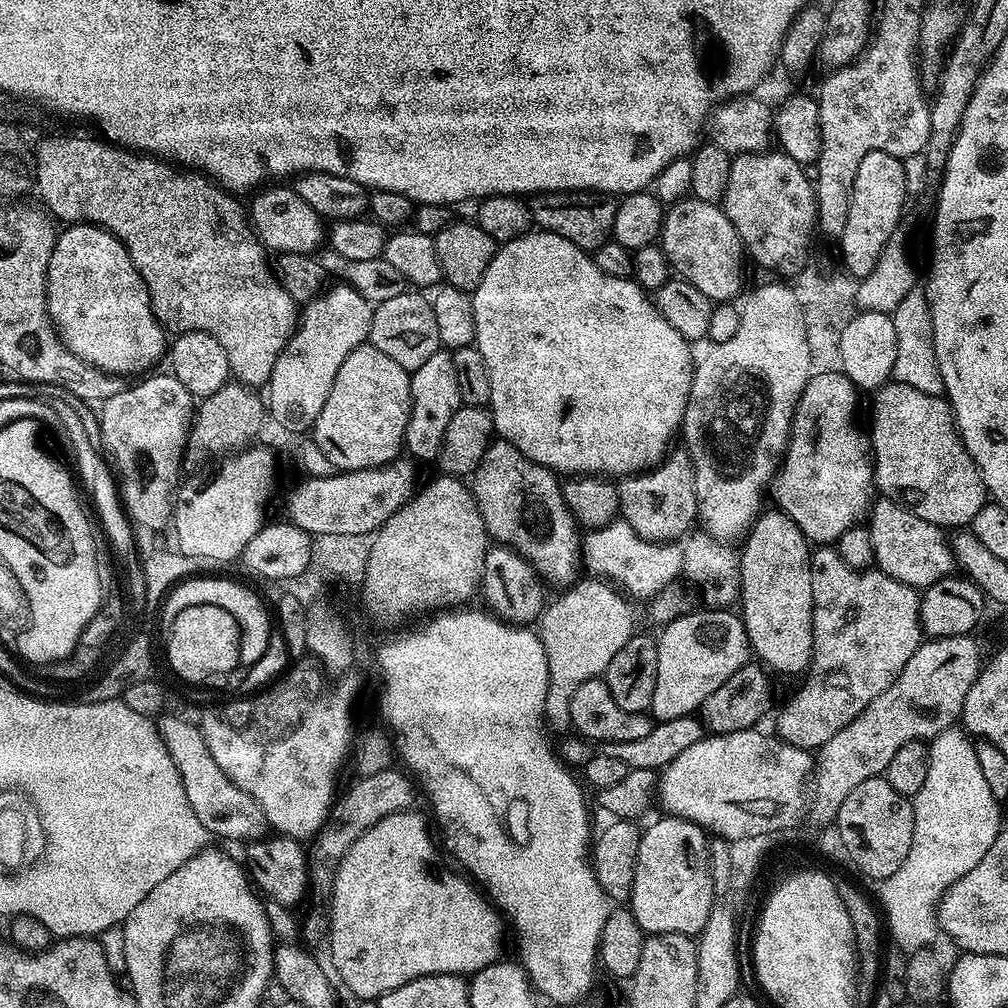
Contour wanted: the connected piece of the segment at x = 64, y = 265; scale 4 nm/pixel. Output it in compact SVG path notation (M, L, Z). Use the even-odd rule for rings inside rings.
M74 224L63 230L65 232L57 235L56 244L52 247L46 282L48 316L61 344L82 362L117 378L152 370L147 368L165 359L166 329L156 319L146 282L142 282L134 262L130 262L126 246L122 246L122 242L118 242L118 238L114 238L105 228L97 228L95 224Z

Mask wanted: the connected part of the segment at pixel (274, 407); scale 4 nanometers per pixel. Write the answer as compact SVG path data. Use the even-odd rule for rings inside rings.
M340 282L337 285L337 288L329 287L303 309L296 331L282 354L278 354L278 362L274 362L274 370L268 379L267 411L271 419L273 416L288 432L304 434L315 429L318 414L322 414L326 398L330 398L330 386L334 386L342 362L368 339L373 305L349 284Z

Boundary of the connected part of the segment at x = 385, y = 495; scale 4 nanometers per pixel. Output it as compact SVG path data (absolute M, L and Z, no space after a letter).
M397 458L390 464L383 464L377 468L363 468L362 470L354 470L353 472L339 471L334 477L311 477L305 479L305 484L300 484L292 492L292 497L288 500L288 516L287 519L291 523L296 524L302 530L306 530L308 535L315 537L322 534L370 534L371 532L379 532L387 520L394 514L398 514L398 510L402 510L402 506L406 506L406 502L411 500L414 493L417 491L418 483L416 484L416 468L417 465L408 458Z

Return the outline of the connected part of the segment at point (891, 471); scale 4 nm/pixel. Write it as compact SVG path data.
M895 382L881 384L879 388L875 389L874 396L876 396L876 401L872 404L870 455L874 461L874 484L878 489L879 495L889 500L895 500L898 504L903 504L905 508L908 508L914 514L918 514L918 518L926 518L926 522L934 522L939 528L945 530L960 530L965 526L971 525L974 514L978 514L978 510L982 510L982 506L989 503L990 497L988 495L988 487L984 484L984 479L974 462L974 458L970 458L970 454L964 445L964 439L956 431L956 417L952 414L952 405L948 403L944 396L922 394L922 390L914 390L914 386L906 386Z

